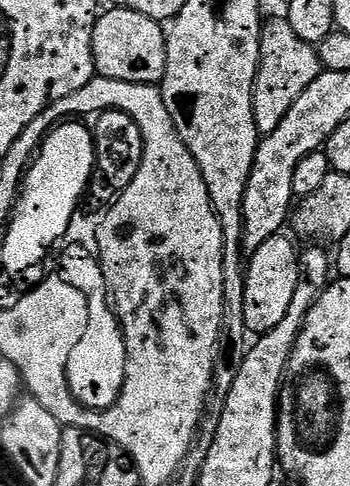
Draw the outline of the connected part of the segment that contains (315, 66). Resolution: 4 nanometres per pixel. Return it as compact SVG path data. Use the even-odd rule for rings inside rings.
M286 18L271 19L262 24L259 36L259 67L255 70L255 92L251 95L253 101L253 117L257 121L260 136L273 133L277 125L281 125L281 117L289 113L293 101L313 85L319 75L321 64L319 52L314 46L297 37L287 24Z

